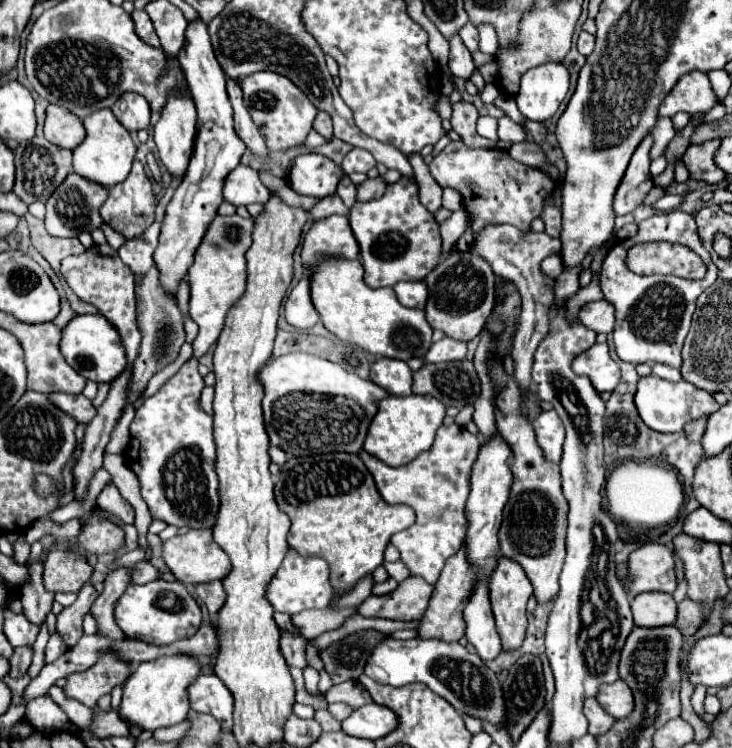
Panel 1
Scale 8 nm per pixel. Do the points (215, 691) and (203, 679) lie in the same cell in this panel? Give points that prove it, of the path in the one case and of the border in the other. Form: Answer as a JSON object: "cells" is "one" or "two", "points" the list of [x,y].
{"cells":"one","points":[[215,685]]}

